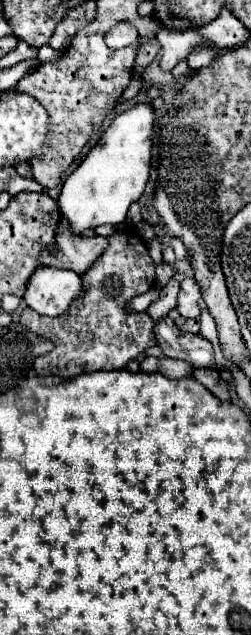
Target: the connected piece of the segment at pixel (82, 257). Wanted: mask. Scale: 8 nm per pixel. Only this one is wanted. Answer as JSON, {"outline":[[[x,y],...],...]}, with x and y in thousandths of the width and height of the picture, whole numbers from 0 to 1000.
{"outline":[[[255,350],[231,353],[223,362],[223,400],[191,400],[191,406],[167,406],[175,419],[255,422],[287,425],[303,431],[335,431],[430,391],[422,372],[375,372],[375,375],[287,375],[271,356]]]}

